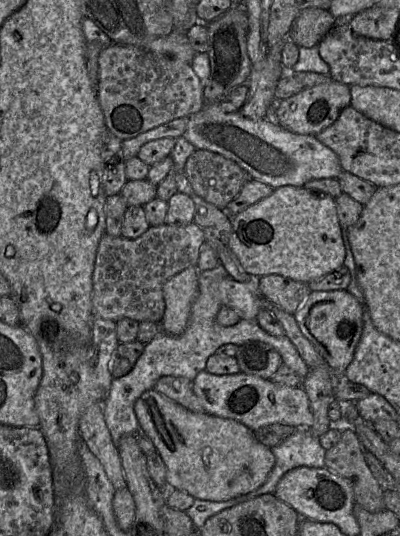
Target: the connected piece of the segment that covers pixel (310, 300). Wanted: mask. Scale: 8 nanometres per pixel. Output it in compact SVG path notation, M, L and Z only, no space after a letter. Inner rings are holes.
M347 290L312 291L293 317L302 335L338 376L353 359L363 330L364 307Z

